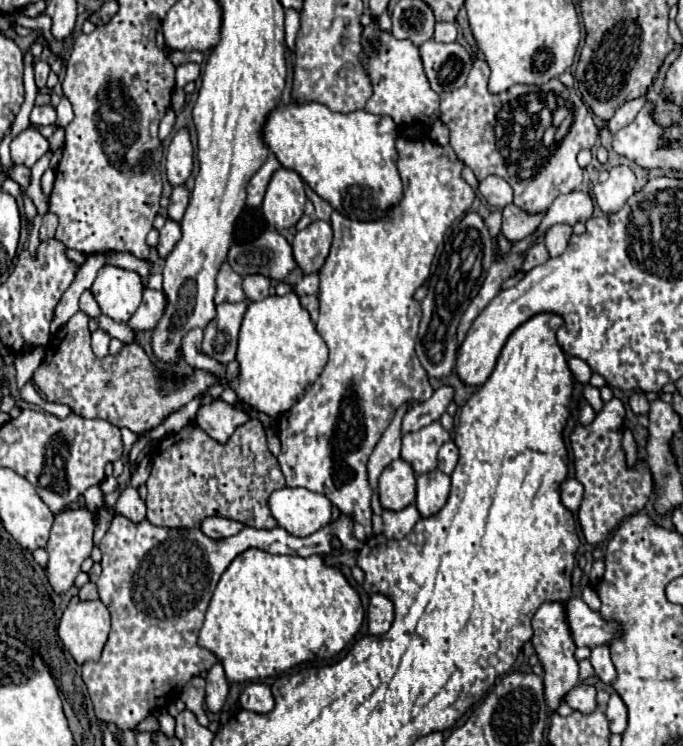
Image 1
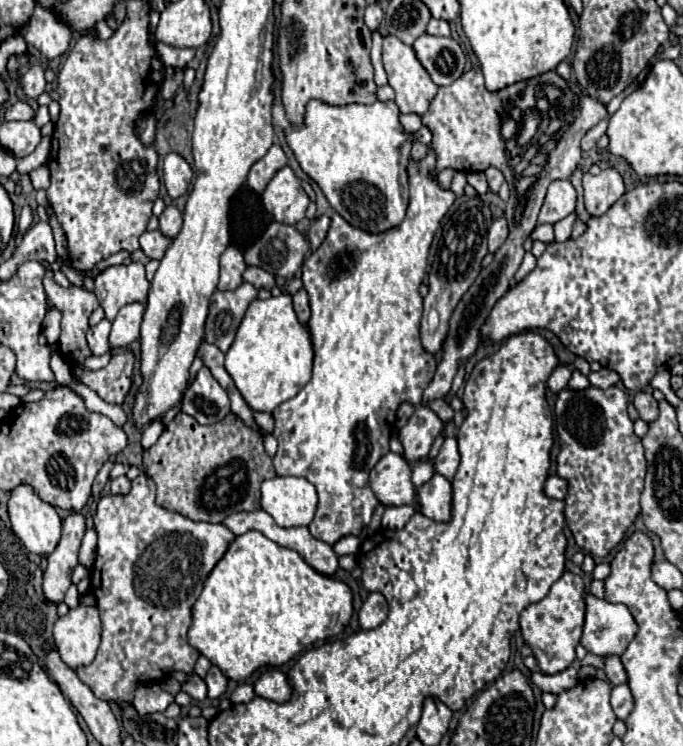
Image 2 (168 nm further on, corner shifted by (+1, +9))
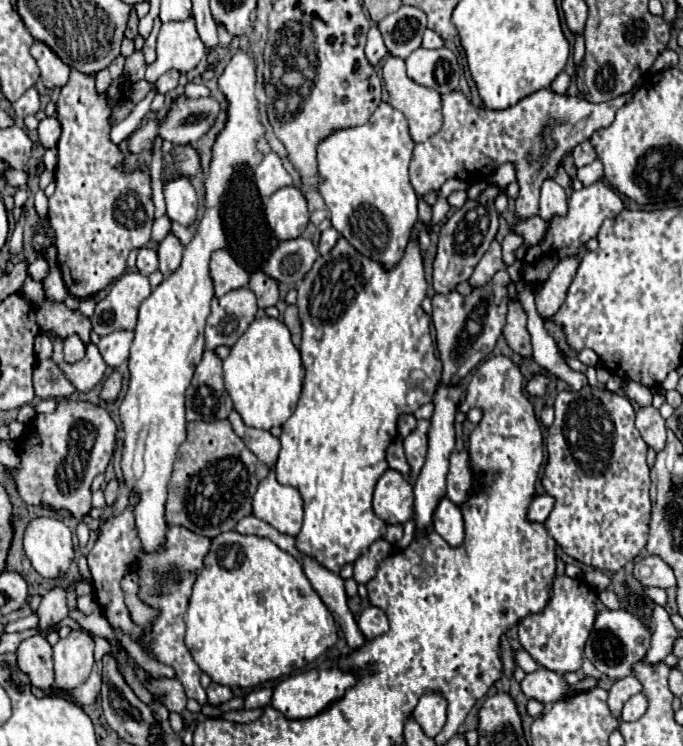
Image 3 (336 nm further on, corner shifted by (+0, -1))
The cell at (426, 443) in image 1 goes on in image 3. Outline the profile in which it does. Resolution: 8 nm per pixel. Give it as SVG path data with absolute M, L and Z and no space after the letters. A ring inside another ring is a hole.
M419 420L415 430L403 440L405 446L405 456L411 464L411 484L415 482L417 474L421 472L423 464L425 464L425 456L427 456L427 432L429 432L429 420Z

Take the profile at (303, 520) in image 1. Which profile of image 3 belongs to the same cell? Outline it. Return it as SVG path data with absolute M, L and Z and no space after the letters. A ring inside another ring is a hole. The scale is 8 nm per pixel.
M273 472L259 482L255 498L253 498L253 516L259 520L265 520L273 528L277 528L281 534L291 534L297 536L299 528L303 524L303 498L299 496L299 490L293 486L283 486L275 480Z

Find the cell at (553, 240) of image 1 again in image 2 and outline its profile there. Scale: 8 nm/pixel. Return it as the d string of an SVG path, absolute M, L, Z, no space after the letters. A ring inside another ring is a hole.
M538 224L532 232L530 232L532 240L540 240L544 244L554 242L554 226L552 224Z

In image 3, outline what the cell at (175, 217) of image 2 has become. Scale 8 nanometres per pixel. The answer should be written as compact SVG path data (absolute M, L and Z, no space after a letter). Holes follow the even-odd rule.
M171 232L159 242L159 270L163 272L163 276L169 276L179 268L181 252L183 252L183 244Z

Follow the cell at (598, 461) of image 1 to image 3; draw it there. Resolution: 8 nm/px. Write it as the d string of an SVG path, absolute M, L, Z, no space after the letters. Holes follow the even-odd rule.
M581 388L579 392L559 392L555 400L555 422L547 436L549 462L543 486L555 498L555 508L545 520L555 542L575 560L599 570L621 570L647 544L649 528L649 466L645 462L647 444L635 428L635 410L625 396L605 388Z

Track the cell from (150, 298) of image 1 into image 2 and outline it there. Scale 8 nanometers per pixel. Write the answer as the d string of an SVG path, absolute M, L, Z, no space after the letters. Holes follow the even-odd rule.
M130 304L130 306L124 306L116 320L112 322L112 330L110 330L110 348L112 350L118 350L118 348L126 348L130 342L134 342L140 334L140 322L142 322L142 310L144 310L144 304Z

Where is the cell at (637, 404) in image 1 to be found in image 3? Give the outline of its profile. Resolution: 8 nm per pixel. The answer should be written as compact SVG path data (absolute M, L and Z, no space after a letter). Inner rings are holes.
M645 406L645 408L639 408L637 412L637 420L635 420L635 426L637 430L641 432L643 440L655 450L663 450L665 446L665 420L661 418L659 410L653 408L653 406Z

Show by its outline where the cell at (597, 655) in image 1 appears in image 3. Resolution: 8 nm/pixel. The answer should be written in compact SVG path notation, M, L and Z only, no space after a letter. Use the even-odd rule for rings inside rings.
M625 676L625 678L615 680L611 690L609 690L609 708L611 708L611 712L619 718L623 704L637 692L641 692L641 684L635 676Z

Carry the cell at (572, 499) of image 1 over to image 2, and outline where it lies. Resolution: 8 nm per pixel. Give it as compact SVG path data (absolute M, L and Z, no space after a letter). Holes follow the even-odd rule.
M548 476L546 484L544 484L544 494L548 498L554 498L554 500L564 500L566 482L562 482L562 478L558 478L558 476Z

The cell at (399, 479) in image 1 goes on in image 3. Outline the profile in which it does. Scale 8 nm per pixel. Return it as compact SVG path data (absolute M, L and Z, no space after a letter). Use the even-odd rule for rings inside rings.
M387 470L375 486L373 510L387 524L405 524L413 514L413 486L409 480L395 470Z

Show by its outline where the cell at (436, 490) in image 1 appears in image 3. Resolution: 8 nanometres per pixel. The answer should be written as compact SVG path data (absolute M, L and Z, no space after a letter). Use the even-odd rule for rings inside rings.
M443 496L435 508L433 530L451 546L459 546L463 542L463 518L459 506L455 506L447 496Z

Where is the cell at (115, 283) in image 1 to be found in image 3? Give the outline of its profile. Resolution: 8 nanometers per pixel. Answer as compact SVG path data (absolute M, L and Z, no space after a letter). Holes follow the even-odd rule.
M127 272L127 274L123 274L121 280L111 288L111 292L101 302L97 302L95 314L91 316L93 330L99 336L107 336L107 334L115 332L115 330L133 330L135 324L137 324L139 306L141 306L141 302L149 294L151 294L151 290L149 290L149 278L147 276L143 276L141 272Z

